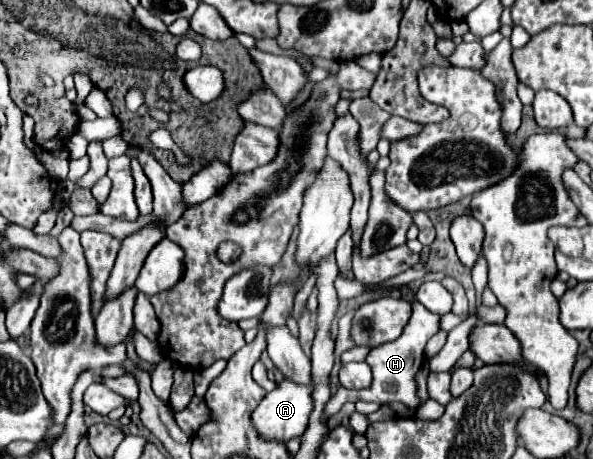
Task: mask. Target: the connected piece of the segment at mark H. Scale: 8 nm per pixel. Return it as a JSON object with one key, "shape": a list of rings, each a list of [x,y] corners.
{"shape":[[[413,301],[413,313],[411,313],[411,319],[405,325],[401,337],[397,337],[393,343],[383,343],[383,345],[375,347],[367,355],[367,363],[371,367],[375,367],[371,387],[361,389],[361,391],[353,391],[341,386],[337,393],[329,399],[329,405],[325,405],[325,421],[329,421],[347,401],[373,401],[379,405],[385,405],[389,401],[399,401],[415,411],[421,405],[421,399],[417,395],[415,375],[425,363],[425,345],[437,331],[439,331],[439,315],[425,309],[419,301]]]}

